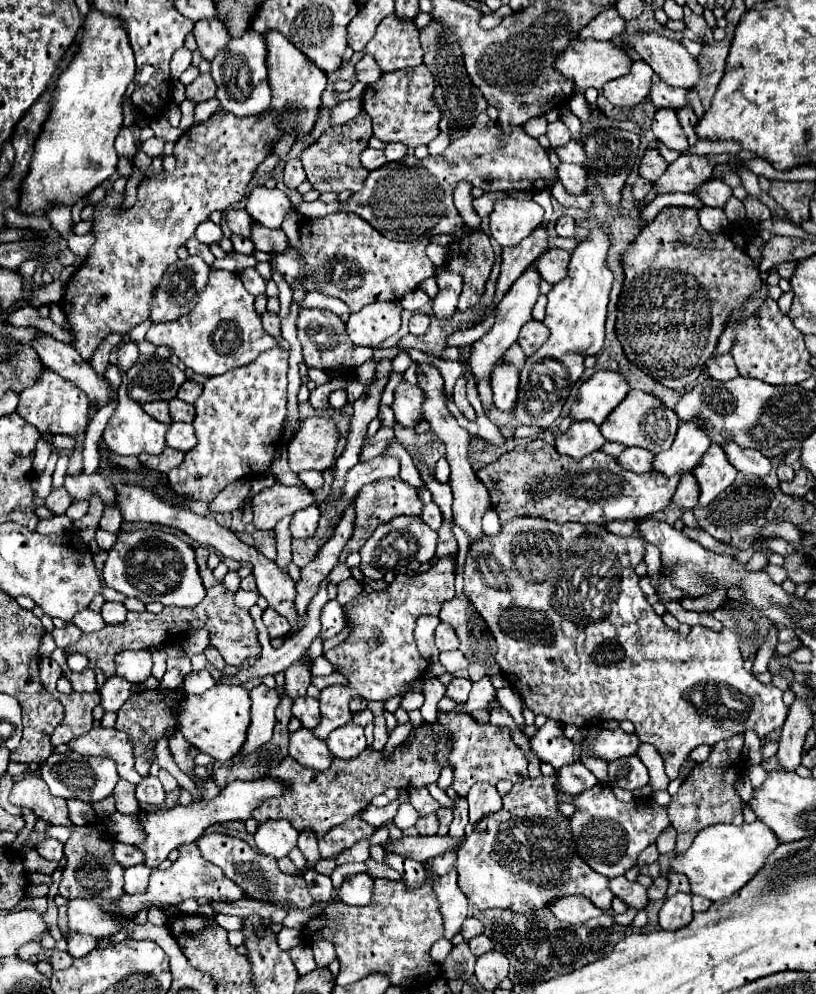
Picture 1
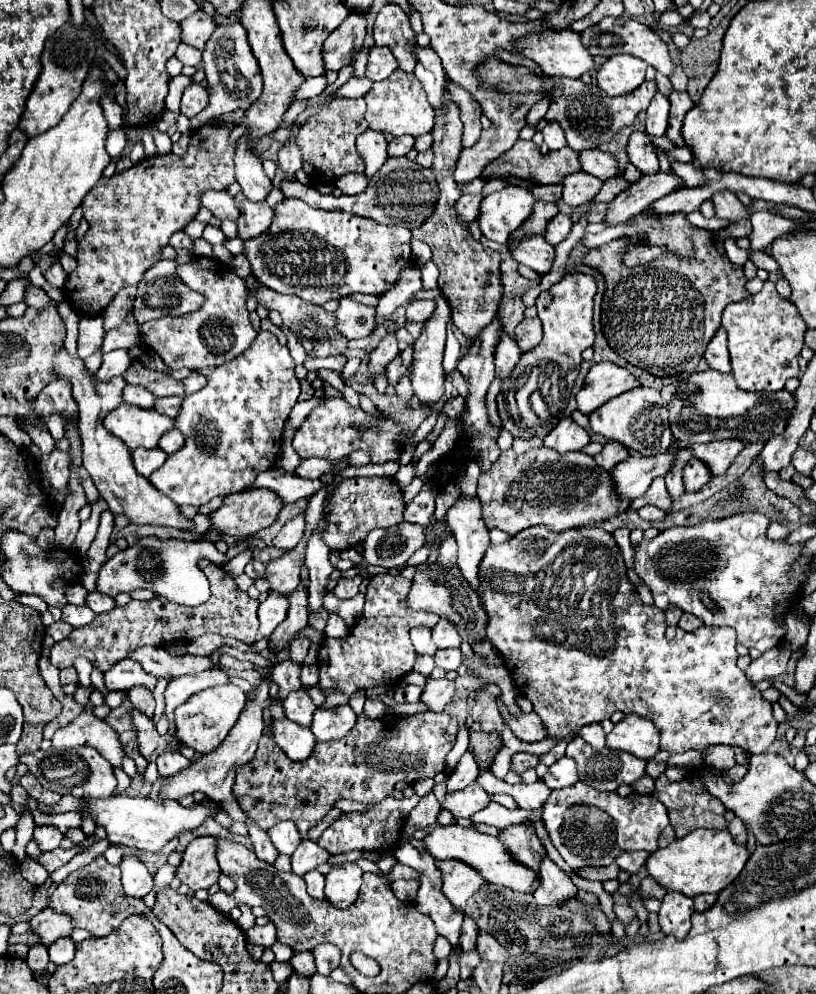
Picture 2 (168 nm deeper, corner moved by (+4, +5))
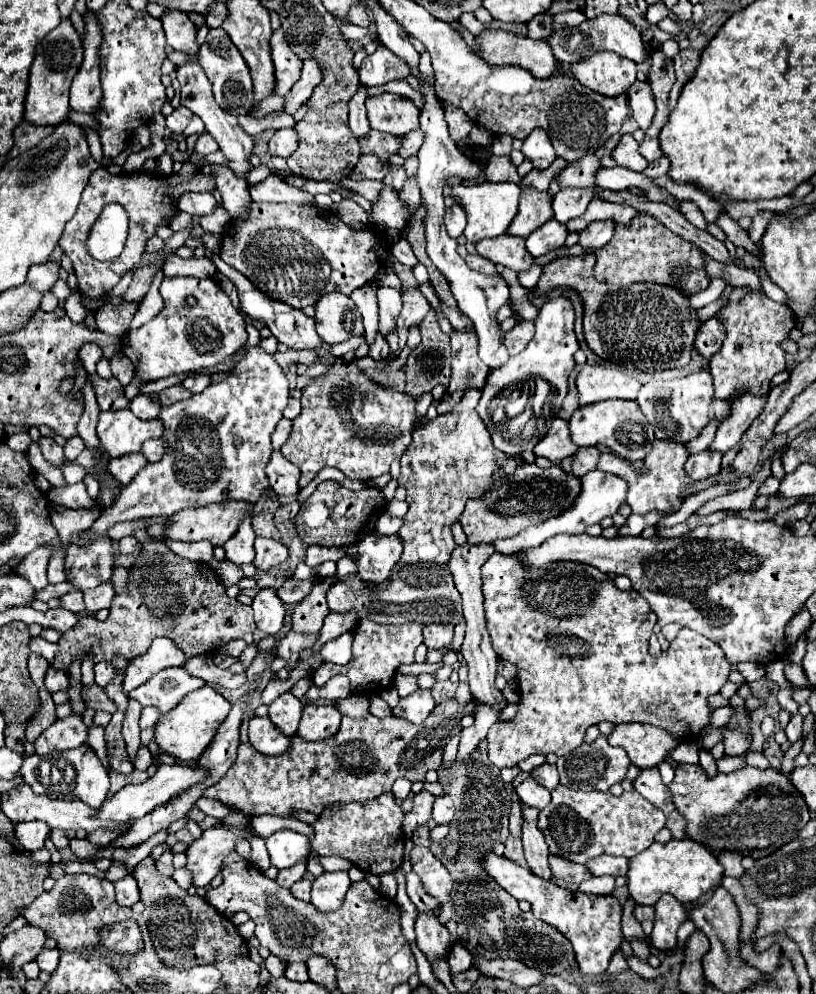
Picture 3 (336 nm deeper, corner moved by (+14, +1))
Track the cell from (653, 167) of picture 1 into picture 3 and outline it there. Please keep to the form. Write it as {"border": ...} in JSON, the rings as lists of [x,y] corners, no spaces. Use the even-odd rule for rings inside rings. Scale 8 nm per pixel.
{"border":[[[624,134],[618,142],[618,146],[612,152],[612,158],[616,160],[618,166],[634,170],[634,172],[642,172],[648,162],[638,154],[638,142],[632,138],[632,134]]]}

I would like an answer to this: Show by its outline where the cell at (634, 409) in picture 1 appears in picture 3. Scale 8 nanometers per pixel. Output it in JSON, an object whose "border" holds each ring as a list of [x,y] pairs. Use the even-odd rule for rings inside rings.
{"border":[[[606,400],[590,406],[580,406],[570,418],[570,438],[576,446],[604,444],[626,460],[642,460],[654,442],[654,428],[638,410],[634,400]]]}

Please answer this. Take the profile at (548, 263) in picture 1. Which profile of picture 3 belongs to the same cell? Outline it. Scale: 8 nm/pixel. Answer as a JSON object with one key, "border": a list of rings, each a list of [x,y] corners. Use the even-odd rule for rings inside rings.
{"border":[[[502,234],[498,238],[486,238],[476,242],[476,252],[494,264],[508,266],[516,272],[528,270],[534,264],[532,254],[524,246],[524,238]]]}

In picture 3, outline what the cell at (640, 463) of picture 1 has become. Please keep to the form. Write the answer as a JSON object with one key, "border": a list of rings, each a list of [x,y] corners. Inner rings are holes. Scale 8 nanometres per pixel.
{"border":[[[588,446],[588,448],[578,448],[576,454],[572,456],[572,474],[576,478],[584,476],[586,472],[594,470],[596,464],[598,464],[598,448],[594,446]]]}

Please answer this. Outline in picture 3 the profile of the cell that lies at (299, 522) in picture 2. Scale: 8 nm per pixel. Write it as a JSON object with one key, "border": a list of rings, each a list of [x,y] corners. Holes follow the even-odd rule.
{"border":[[[258,536],[254,542],[254,548],[256,548],[254,566],[264,572],[274,566],[280,566],[288,558],[288,548],[280,540],[274,540],[274,538]]]}

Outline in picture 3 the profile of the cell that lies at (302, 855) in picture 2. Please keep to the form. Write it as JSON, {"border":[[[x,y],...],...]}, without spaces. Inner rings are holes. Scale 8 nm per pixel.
{"border":[[[298,862],[298,866],[292,866],[290,870],[280,870],[276,882],[282,888],[290,888],[294,882],[298,882],[304,876],[304,872],[306,872],[306,862]]]}

